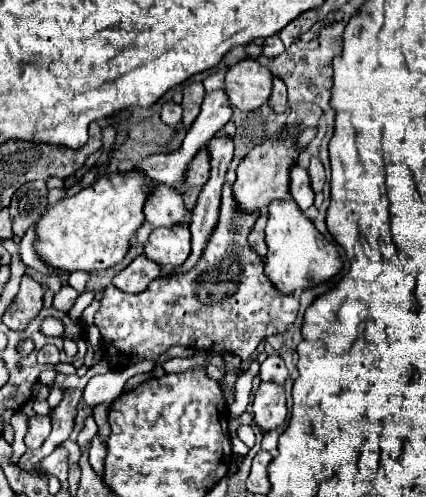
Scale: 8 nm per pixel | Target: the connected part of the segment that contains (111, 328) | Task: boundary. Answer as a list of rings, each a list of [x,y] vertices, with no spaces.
[[[229,184],[223,186],[219,220],[213,228],[207,248],[203,250],[195,268],[185,274],[159,276],[149,284],[149,288],[141,294],[125,294],[115,286],[109,286],[103,292],[101,308],[95,312],[95,324],[105,342],[105,356],[99,362],[99,372],[109,372],[113,366],[136,364],[141,360],[157,360],[169,346],[191,346],[195,350],[211,350],[211,352],[229,352],[237,354],[241,360],[253,356],[255,348],[261,340],[271,334],[281,334],[295,322],[299,300],[295,296],[279,296],[275,286],[267,280],[263,272],[263,258],[253,250],[247,236],[259,218],[259,210],[243,212],[235,202],[233,188]]]

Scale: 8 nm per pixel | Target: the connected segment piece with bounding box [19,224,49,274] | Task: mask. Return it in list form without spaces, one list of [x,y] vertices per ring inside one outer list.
[[[35,224],[31,226],[23,236],[21,244],[19,244],[19,257],[23,263],[35,270],[38,270],[42,274],[48,274],[49,269],[39,259],[34,251],[33,244],[35,241]]]

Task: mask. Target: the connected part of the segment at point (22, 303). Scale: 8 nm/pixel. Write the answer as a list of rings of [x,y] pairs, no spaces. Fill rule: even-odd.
[[[31,276],[21,278],[21,288],[7,312],[3,314],[3,324],[11,330],[25,330],[27,324],[43,308],[43,288]]]

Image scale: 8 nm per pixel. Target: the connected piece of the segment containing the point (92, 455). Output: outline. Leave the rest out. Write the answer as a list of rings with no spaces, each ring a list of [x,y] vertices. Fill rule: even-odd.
[[[95,436],[89,448],[89,464],[97,476],[103,476],[103,462],[105,462],[105,448],[101,444],[101,438]]]

